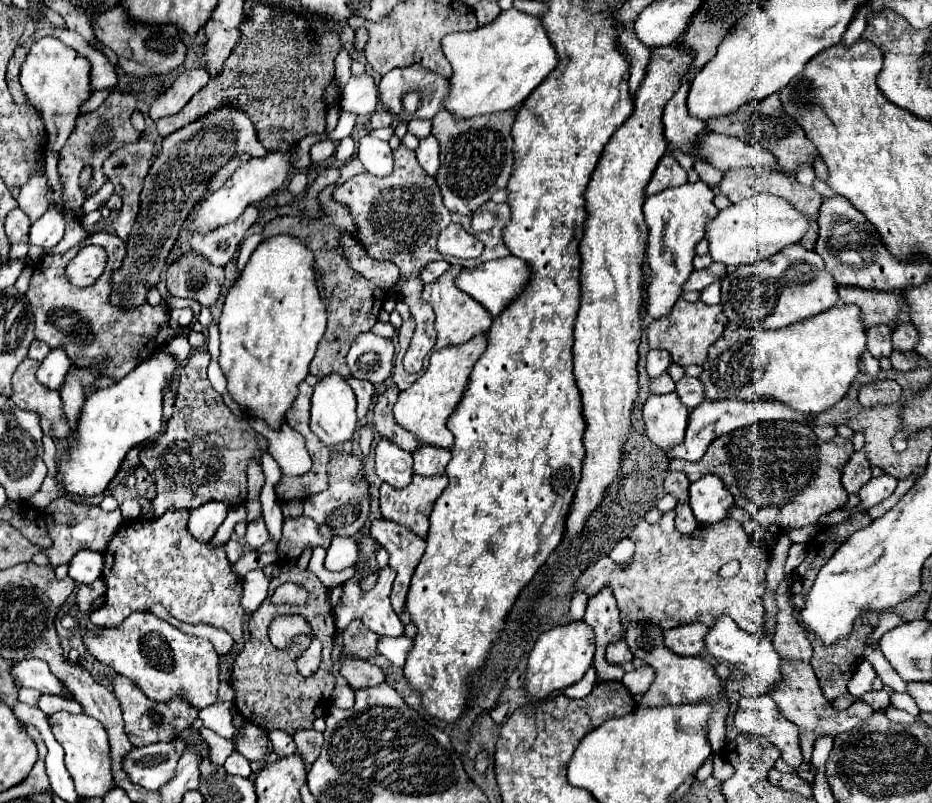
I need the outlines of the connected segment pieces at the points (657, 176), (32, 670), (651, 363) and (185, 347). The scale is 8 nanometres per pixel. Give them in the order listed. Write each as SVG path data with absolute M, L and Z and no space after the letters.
M664 154L646 186L646 196L652 196L666 188L682 186L682 184L686 184L686 172L682 170L682 166L672 154Z
M34 658L16 662L10 668L10 676L20 688L36 688L42 694L62 694L62 682L50 672L46 662Z
M650 350L648 352L648 362L646 362L646 370L650 378L658 378L662 374L668 372L668 366L672 364L672 358L666 350Z
M186 335L171 340L165 346L164 350L166 350L166 352L168 352L169 354L172 354L173 356L176 356L178 364L185 361L192 353L192 347Z

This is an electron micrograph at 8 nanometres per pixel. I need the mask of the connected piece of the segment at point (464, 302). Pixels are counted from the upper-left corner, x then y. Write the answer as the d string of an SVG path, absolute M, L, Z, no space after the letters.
M450 266L450 270L446 274L442 274L434 284L426 284L422 290L422 300L428 302L432 306L432 310L436 312L436 332L438 332L438 342L436 348L444 348L444 346L456 346L456 344L464 344L470 338L474 338L476 334L484 334L490 330L492 326L492 316L488 314L488 310L484 310L484 306L480 306L478 302L474 302L474 298L468 298L468 294L462 294L456 286L456 274L464 270L464 266Z

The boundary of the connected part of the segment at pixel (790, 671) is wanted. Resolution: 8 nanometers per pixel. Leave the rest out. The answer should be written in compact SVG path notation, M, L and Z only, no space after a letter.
M782 662L780 670L782 670L782 684L770 696L778 704L780 714L800 728L800 748L802 748L804 762L810 762L814 742L820 736L832 736L834 738L840 732L848 732L848 730L856 728L860 722L864 722L868 716L874 714L874 708L862 700L852 702L852 706L846 710L834 708L832 702L824 698L820 684L818 684L818 678L816 678L812 666L806 662Z

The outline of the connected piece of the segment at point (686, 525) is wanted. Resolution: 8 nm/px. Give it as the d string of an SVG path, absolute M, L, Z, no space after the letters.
M676 506L676 528L684 534L690 534L698 526L692 510L688 506Z

